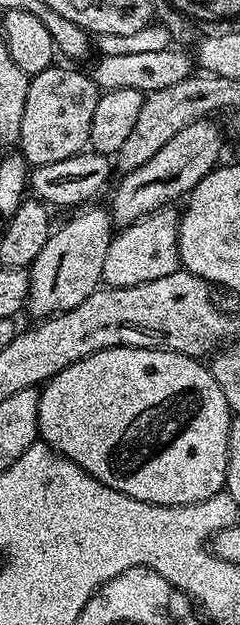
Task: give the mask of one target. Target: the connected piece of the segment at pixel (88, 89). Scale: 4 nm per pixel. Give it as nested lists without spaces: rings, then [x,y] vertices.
[[[74,66],[46,67],[41,73],[31,76],[29,98],[25,100],[25,113],[21,116],[21,137],[17,144],[28,164],[32,168],[49,165],[53,161],[65,161],[69,157],[79,154],[90,144],[89,125],[93,125],[93,109],[97,109],[97,101],[101,94],[99,86],[91,80],[86,70],[74,71]]]

